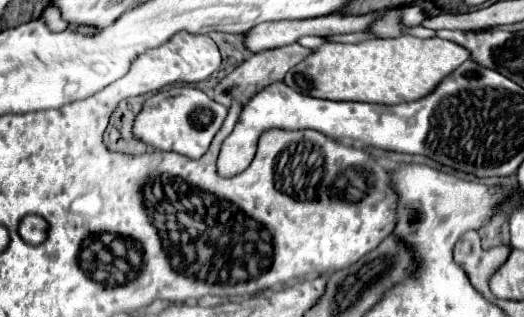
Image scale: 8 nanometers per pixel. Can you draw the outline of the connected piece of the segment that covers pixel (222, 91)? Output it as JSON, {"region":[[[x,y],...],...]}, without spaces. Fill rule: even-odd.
{"region":[[[290,44],[290,46],[282,46],[276,50],[266,50],[260,54],[252,54],[248,56],[240,66],[236,66],[222,82],[218,82],[218,86],[212,92],[212,98],[220,104],[226,106],[228,100],[238,100],[240,104],[246,104],[258,90],[262,90],[264,86],[282,80],[284,78],[284,70],[290,70],[292,66],[296,66],[304,56],[308,56],[312,50],[302,48],[300,44]]]}

